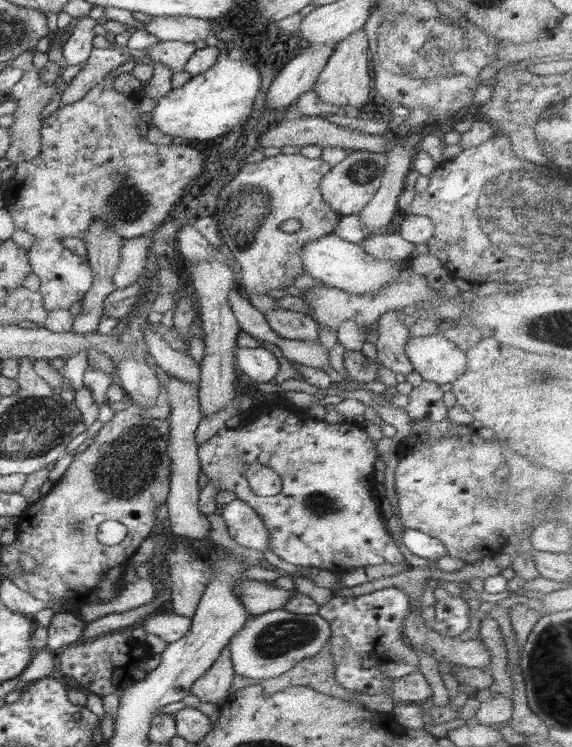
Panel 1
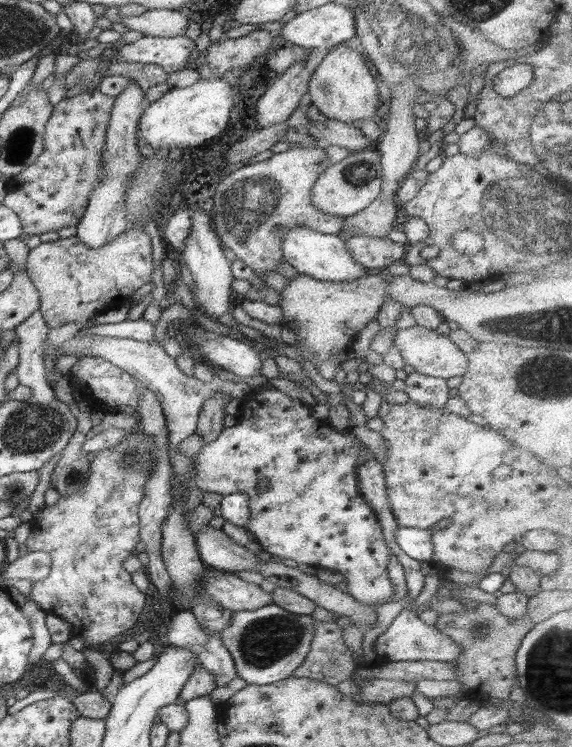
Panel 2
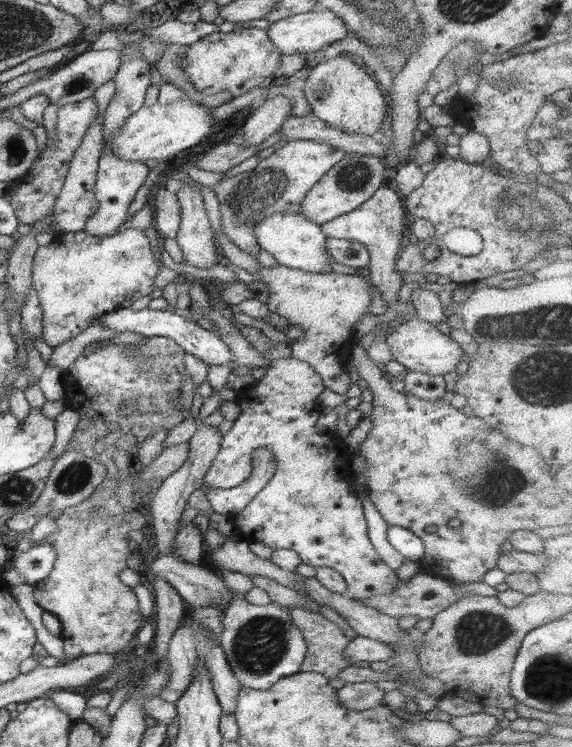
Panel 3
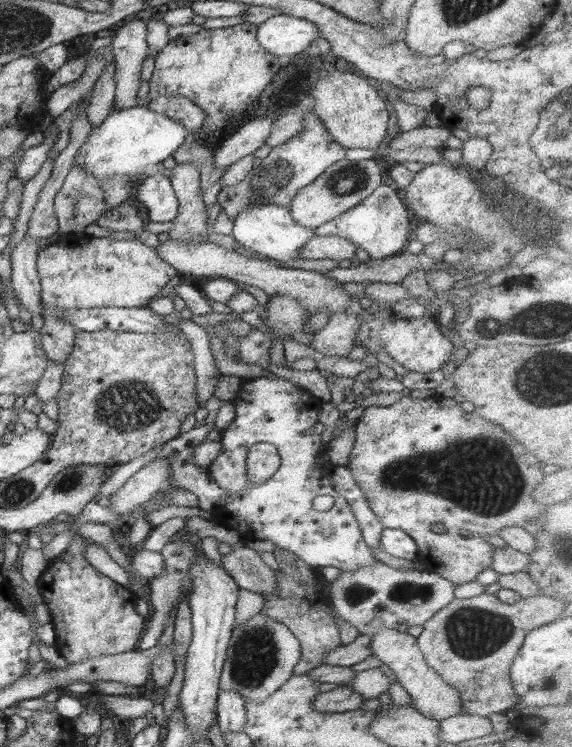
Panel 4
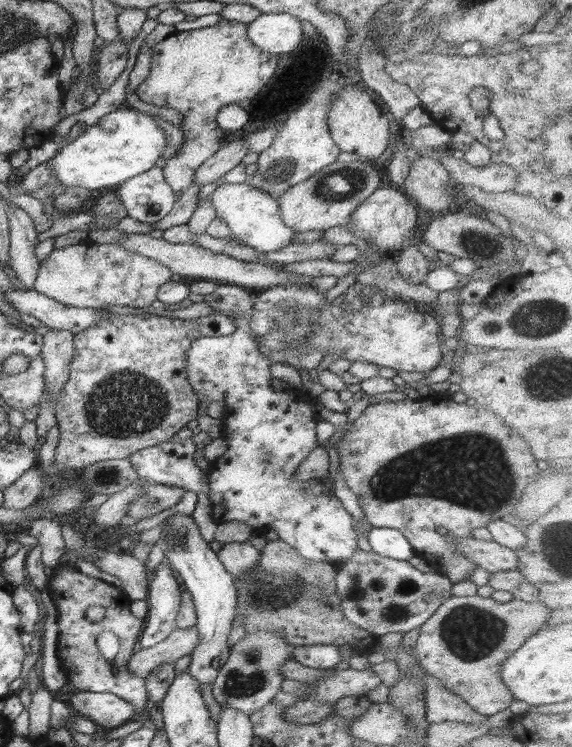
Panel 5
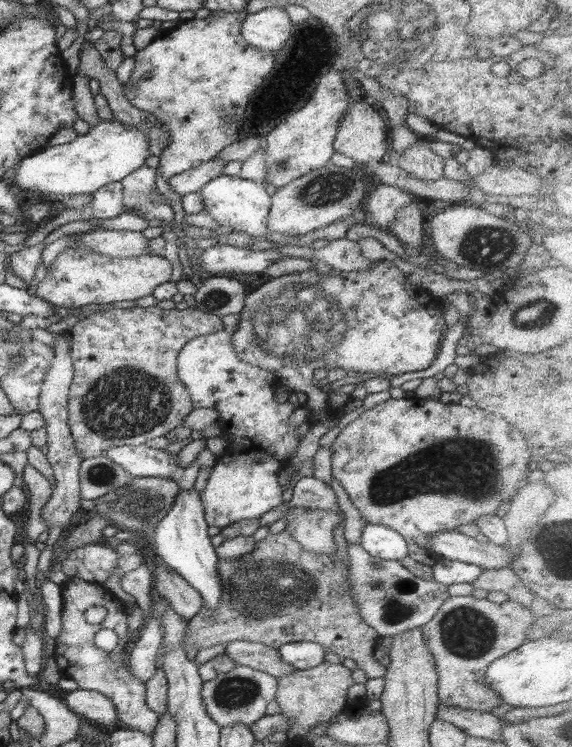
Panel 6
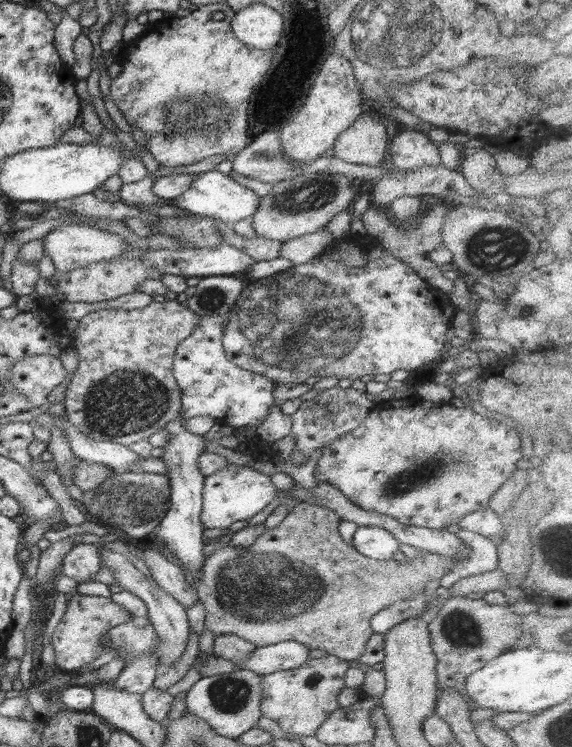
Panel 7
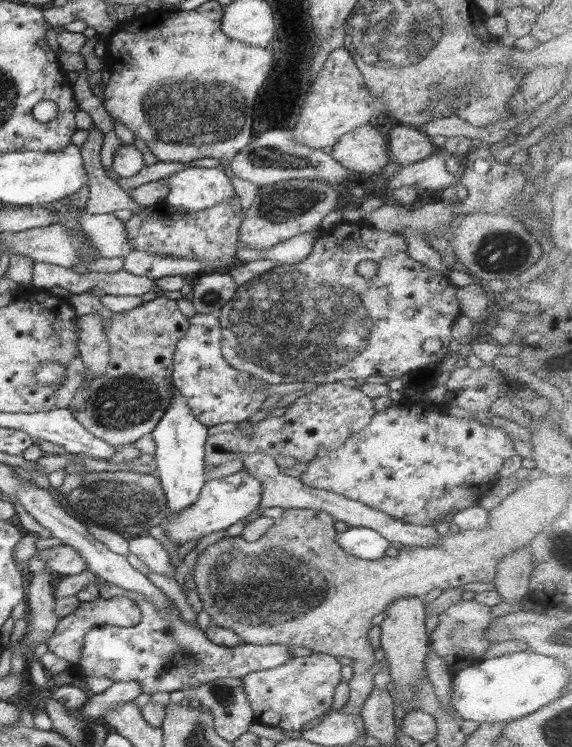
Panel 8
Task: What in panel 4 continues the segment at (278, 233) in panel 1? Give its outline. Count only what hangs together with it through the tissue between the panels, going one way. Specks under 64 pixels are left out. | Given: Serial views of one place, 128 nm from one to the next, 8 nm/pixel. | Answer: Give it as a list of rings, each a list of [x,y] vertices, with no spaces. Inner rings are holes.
[[[312,106],[305,109],[303,129],[285,143],[272,147],[272,150],[261,160],[261,165],[254,167],[237,185],[222,187],[218,193],[217,202],[232,220],[237,214],[252,204],[276,204],[290,208],[290,202],[300,188],[314,182],[327,168],[345,158],[347,149],[333,141],[318,115],[312,111]]]

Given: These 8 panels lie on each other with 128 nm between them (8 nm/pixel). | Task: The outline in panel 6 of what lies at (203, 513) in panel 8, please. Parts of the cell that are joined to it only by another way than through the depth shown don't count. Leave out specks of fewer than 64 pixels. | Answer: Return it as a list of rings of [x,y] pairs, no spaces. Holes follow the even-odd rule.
[[[226,315],[221,317],[224,328],[215,333],[208,333],[189,340],[177,356],[177,375],[190,394],[192,409],[212,408],[220,416],[217,430],[232,436],[234,448],[246,448],[248,454],[226,454],[218,456],[216,465],[212,468],[208,482],[205,484],[200,498],[205,508],[205,519],[209,526],[221,530],[239,520],[259,519],[262,514],[282,505],[282,485],[278,483],[278,474],[286,467],[294,452],[300,446],[297,427],[290,426],[289,418],[296,408],[287,401],[284,404],[276,402],[275,393],[278,382],[271,372],[245,363],[238,358],[231,345],[232,333],[237,329],[237,317]]]

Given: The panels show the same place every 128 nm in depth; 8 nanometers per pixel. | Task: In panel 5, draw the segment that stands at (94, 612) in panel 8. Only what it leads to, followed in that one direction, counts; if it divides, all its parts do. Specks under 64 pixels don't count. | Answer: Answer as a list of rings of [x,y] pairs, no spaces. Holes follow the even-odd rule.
[[[60,564],[55,567],[55,574],[48,577],[48,585],[51,592],[52,600],[57,608],[57,623],[59,626],[59,633],[57,638],[57,655],[62,666],[62,671],[65,674],[65,678],[70,680],[73,684],[73,691],[84,692],[109,692],[115,694],[126,700],[134,706],[135,714],[133,719],[142,719],[151,712],[151,705],[147,699],[148,693],[145,687],[145,680],[140,676],[132,676],[127,673],[127,664],[130,657],[135,652],[139,636],[144,628],[144,619],[138,619],[130,611],[130,597],[126,596],[124,592],[117,586],[114,586],[99,578],[89,577],[88,575],[81,573],[75,566],[69,564]],[[88,606],[104,606],[106,609],[105,617],[100,622],[86,622],[84,618],[84,610]],[[106,631],[112,631],[120,639],[121,645],[118,654],[114,657],[114,666],[118,667],[119,675],[113,676],[112,664],[104,658],[104,655],[98,650],[96,639],[100,634]]]

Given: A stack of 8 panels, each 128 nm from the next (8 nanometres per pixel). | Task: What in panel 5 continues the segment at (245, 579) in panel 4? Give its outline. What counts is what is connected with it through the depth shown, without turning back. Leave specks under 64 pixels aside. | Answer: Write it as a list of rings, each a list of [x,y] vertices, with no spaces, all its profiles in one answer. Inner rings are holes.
[[[232,542],[232,544],[222,545],[217,552],[224,568],[234,577],[245,575],[250,569],[253,569],[257,565],[260,554],[261,552],[249,542]]]

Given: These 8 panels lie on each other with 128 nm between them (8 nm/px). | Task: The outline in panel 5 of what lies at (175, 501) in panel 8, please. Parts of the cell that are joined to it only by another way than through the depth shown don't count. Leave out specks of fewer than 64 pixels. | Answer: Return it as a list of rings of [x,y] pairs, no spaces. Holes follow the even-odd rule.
[[[176,513],[169,517],[165,526],[168,536],[164,549],[165,558],[173,566],[183,588],[193,596],[201,641],[190,653],[192,661],[187,671],[194,680],[198,680],[201,692],[203,684],[213,683],[226,660],[229,660],[230,650],[226,641],[237,614],[238,597],[235,577],[224,568],[217,552],[211,550],[208,542],[202,538],[196,523],[192,515]]]

